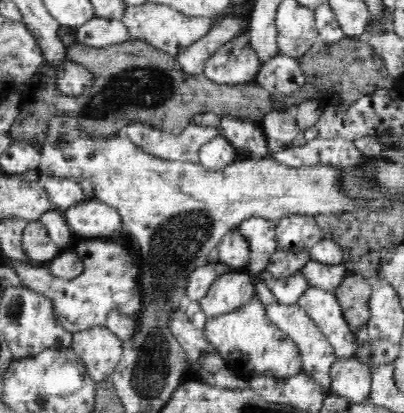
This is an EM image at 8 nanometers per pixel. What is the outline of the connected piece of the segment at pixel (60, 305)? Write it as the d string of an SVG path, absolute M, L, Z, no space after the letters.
M81 239L75 249L76 254L83 262L83 269L75 279L61 280L53 276L47 268L17 268L16 272L20 276L20 285L29 288L31 291L47 298L51 302L53 318L59 322L59 325L68 332L79 333L88 329L99 328L106 325L111 313L117 313L121 316L127 316L135 321L141 321L142 313L145 312L145 305L142 298L137 279L134 276L139 270L138 267L132 267L130 251L117 240L93 240Z

